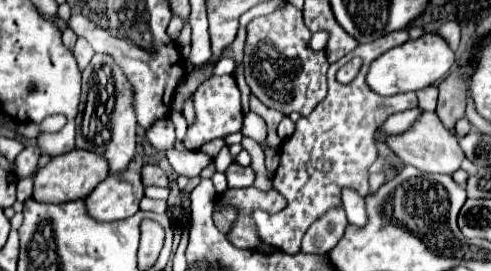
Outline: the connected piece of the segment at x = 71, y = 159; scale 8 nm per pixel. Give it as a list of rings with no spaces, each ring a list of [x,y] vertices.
[[[74,149],[70,153],[54,157],[48,165],[40,167],[32,175],[32,181],[34,181],[32,199],[40,201],[40,203],[68,203],[68,201],[76,201],[76,199],[86,199],[92,193],[92,189],[106,177],[108,177],[108,165],[106,165],[104,157],[100,157],[92,151]]]

